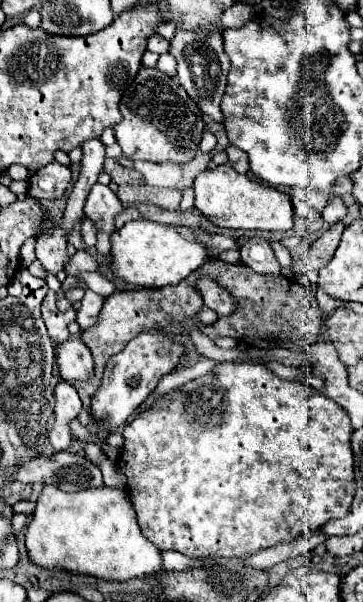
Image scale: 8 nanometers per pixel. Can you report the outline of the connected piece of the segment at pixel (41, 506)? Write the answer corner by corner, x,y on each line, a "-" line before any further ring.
44,486
40,498
36,500
34,520
26,530
26,548
30,560
44,568
62,568
78,574
92,574
104,580
130,580
130,578
144,578
162,570
162,556
160,550
142,536
136,512
132,502
124,490
116,488
88,488
80,492
62,492
56,486

